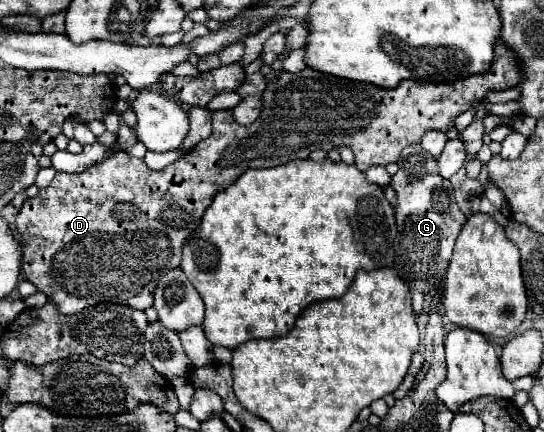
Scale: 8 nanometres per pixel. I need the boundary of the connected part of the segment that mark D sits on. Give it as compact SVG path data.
M496 43L496 59L488 73L472 75L454 83L402 81L396 89L382 89L370 83L330 77L310 67L300 73L280 71L262 95L262 113L256 123L246 127L238 125L228 109L214 113L212 135L188 151L186 157L170 163L162 171L148 169L144 159L138 159L128 151L112 151L106 159L86 167L82 173L58 171L50 187L40 189L34 199L26 199L22 211L16 215L16 231L22 241L22 273L38 287L38 291L54 301L64 315L76 315L98 303L120 303L144 311L152 307L160 275L180 267L182 245L196 233L214 195L232 185L244 171L276 167L294 159L308 159L316 149L330 151L340 145L354 151L356 167L360 171L374 165L386 167L388 163L398 161L404 147L420 143L426 131L448 131L454 127L454 119L474 103L482 101L488 89L502 91L514 87L520 81L518 71L514 55L502 43Z

